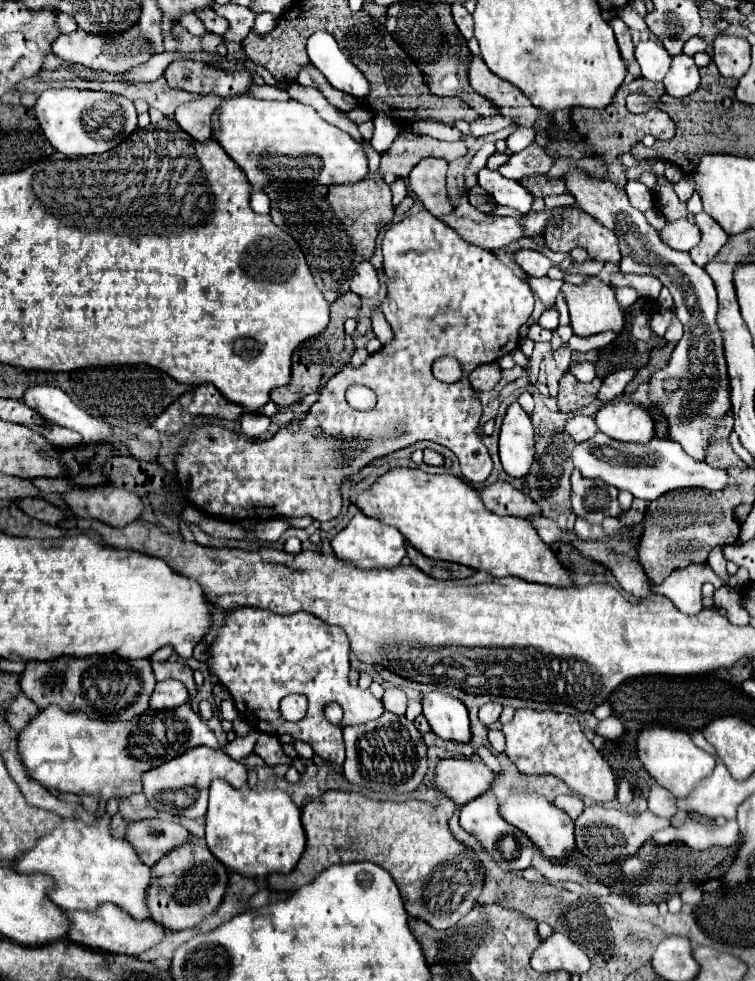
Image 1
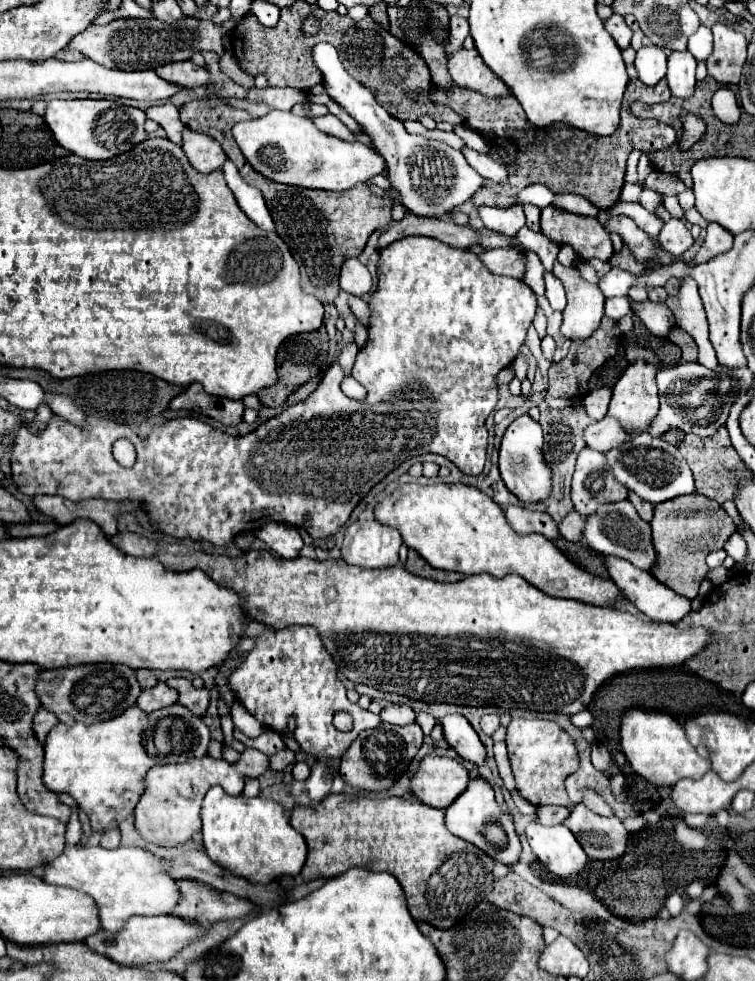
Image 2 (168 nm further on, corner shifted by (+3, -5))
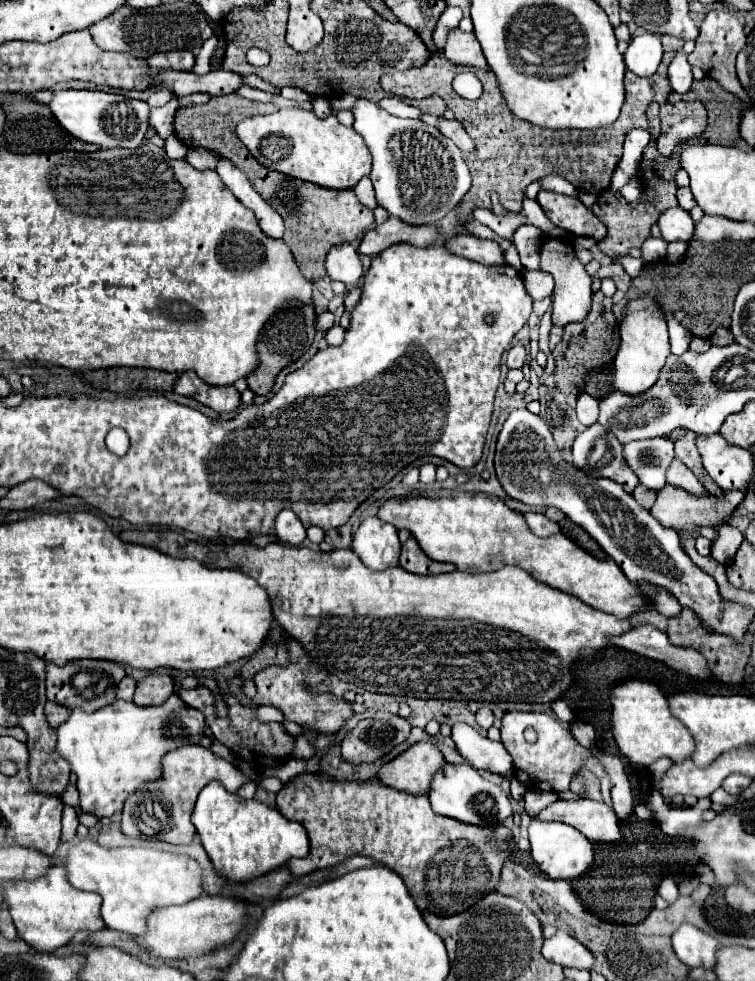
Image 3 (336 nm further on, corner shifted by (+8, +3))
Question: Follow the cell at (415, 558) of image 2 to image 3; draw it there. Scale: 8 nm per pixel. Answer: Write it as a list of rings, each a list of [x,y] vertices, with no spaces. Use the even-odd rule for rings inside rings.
[[[410,537],[402,545],[400,567],[404,567],[410,573],[420,573],[420,575],[438,575],[438,573],[450,573],[456,569],[452,563],[438,563],[438,561],[428,559],[414,537]]]

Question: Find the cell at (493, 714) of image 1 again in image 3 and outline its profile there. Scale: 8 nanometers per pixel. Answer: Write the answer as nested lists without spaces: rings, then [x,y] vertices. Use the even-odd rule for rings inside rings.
[[[482,707],[482,709],[478,709],[478,711],[476,711],[476,721],[478,721],[478,725],[480,725],[480,727],[490,729],[490,727],[492,727],[492,723],[494,723],[494,715],[492,715],[492,711],[490,711],[488,707]]]

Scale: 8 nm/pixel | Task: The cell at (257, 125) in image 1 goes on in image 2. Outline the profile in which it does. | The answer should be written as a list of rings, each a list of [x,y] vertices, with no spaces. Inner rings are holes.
[[[271,111],[259,119],[235,123],[233,137],[255,171],[285,185],[347,191],[355,183],[367,181],[385,169],[383,157],[369,145],[327,135],[319,131],[311,119],[293,115],[291,111]]]

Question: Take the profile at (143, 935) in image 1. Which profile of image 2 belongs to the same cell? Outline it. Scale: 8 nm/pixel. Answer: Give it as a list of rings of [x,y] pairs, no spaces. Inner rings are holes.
[[[139,915],[131,917],[125,927],[117,933],[99,929],[95,935],[87,937],[85,943],[109,959],[121,965],[143,965],[143,963],[163,963],[173,959],[183,947],[193,939],[205,935],[205,927],[195,927],[195,923],[185,923],[185,919],[175,919],[175,915]]]

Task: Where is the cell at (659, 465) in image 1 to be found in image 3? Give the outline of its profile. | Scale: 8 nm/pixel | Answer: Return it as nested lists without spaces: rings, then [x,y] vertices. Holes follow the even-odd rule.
[[[668,437],[626,443],[622,455],[628,467],[632,467],[640,479],[640,485],[652,491],[660,491],[668,485],[666,471],[674,461],[674,443]]]

